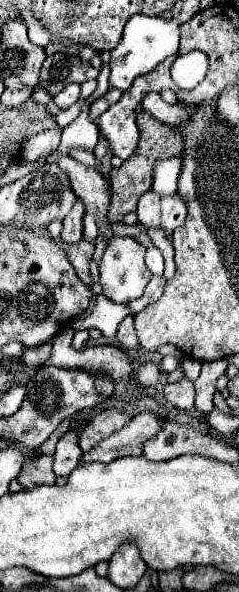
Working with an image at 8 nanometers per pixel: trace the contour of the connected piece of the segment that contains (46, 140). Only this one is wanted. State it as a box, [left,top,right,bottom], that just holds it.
[21,130,60,161]

